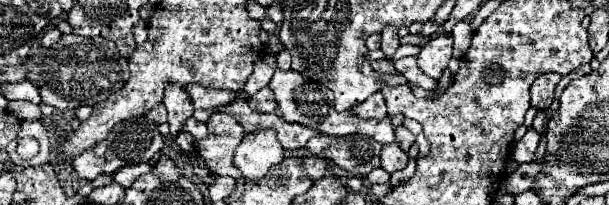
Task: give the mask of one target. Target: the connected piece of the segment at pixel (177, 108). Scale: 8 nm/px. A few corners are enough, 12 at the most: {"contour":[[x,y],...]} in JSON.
{"contour":[[168,83],[164,105],[170,135],[194,113],[186,87]]}

